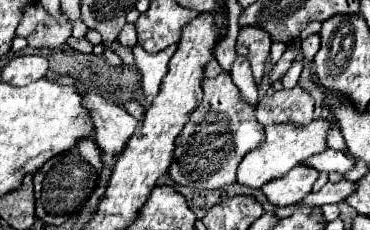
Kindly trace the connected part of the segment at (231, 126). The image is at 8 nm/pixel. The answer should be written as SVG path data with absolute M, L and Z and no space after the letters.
M222 72L212 80L206 78L202 88L204 100L192 112L188 124L176 138L176 156L168 174L178 184L218 190L218 186L236 182L236 168L240 166L240 160L264 140L264 126L256 122L256 106L240 100L240 90L234 86L228 72Z

